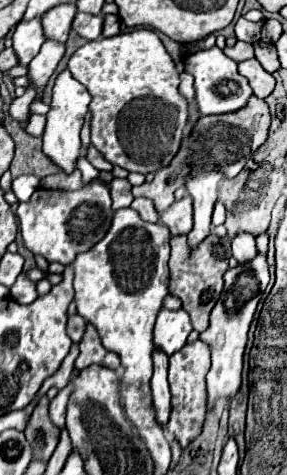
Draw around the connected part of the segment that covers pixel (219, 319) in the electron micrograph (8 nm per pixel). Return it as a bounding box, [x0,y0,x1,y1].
[201,254,269,410]

